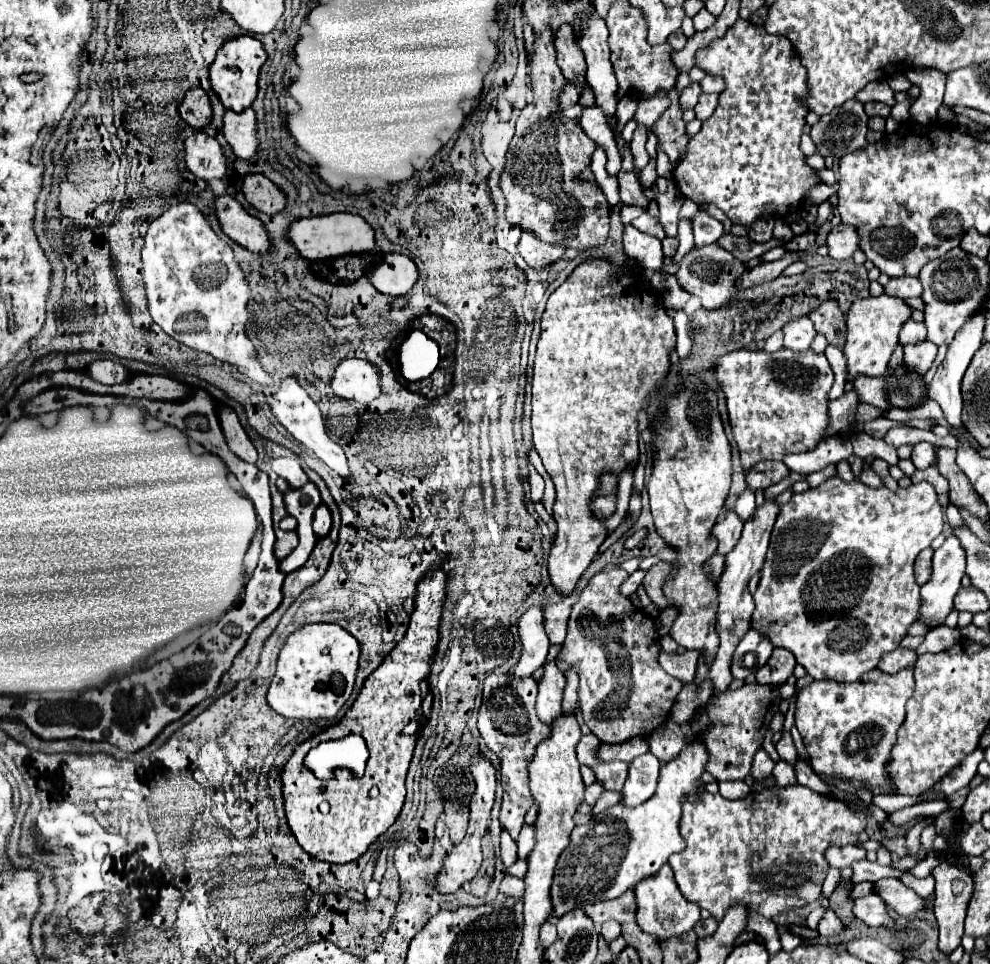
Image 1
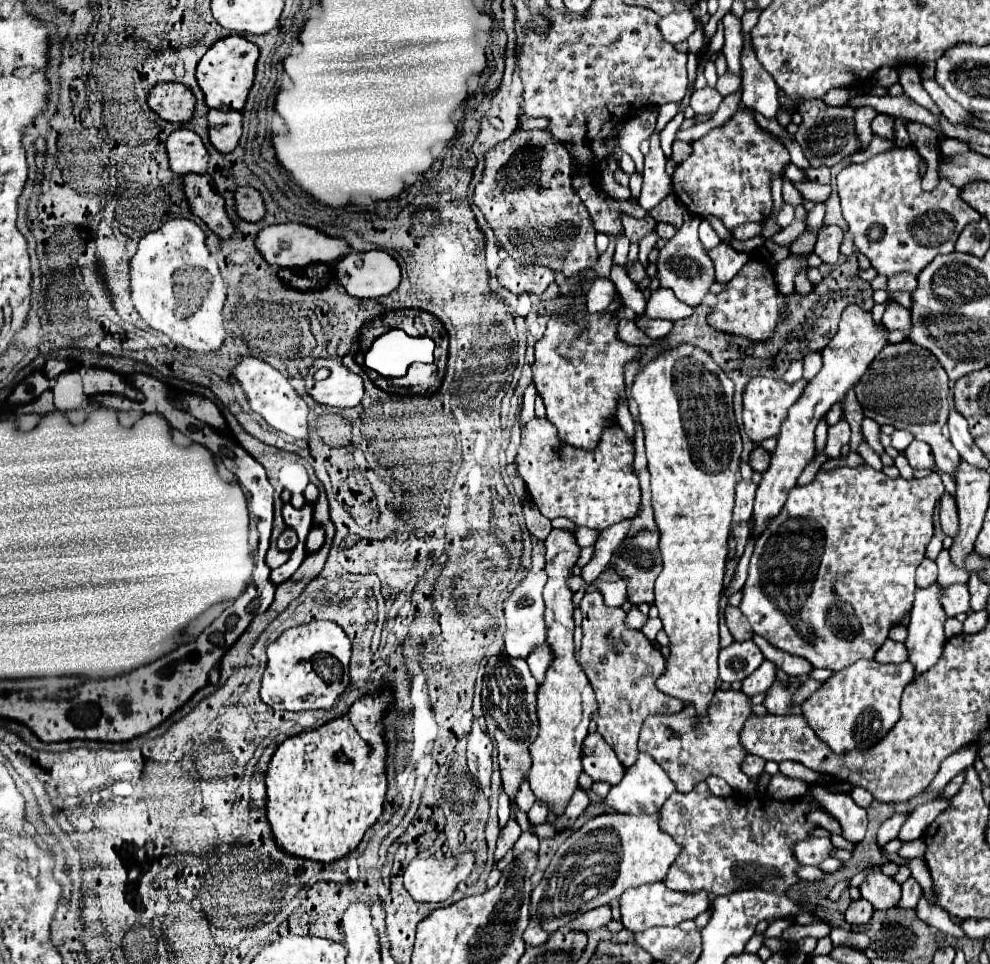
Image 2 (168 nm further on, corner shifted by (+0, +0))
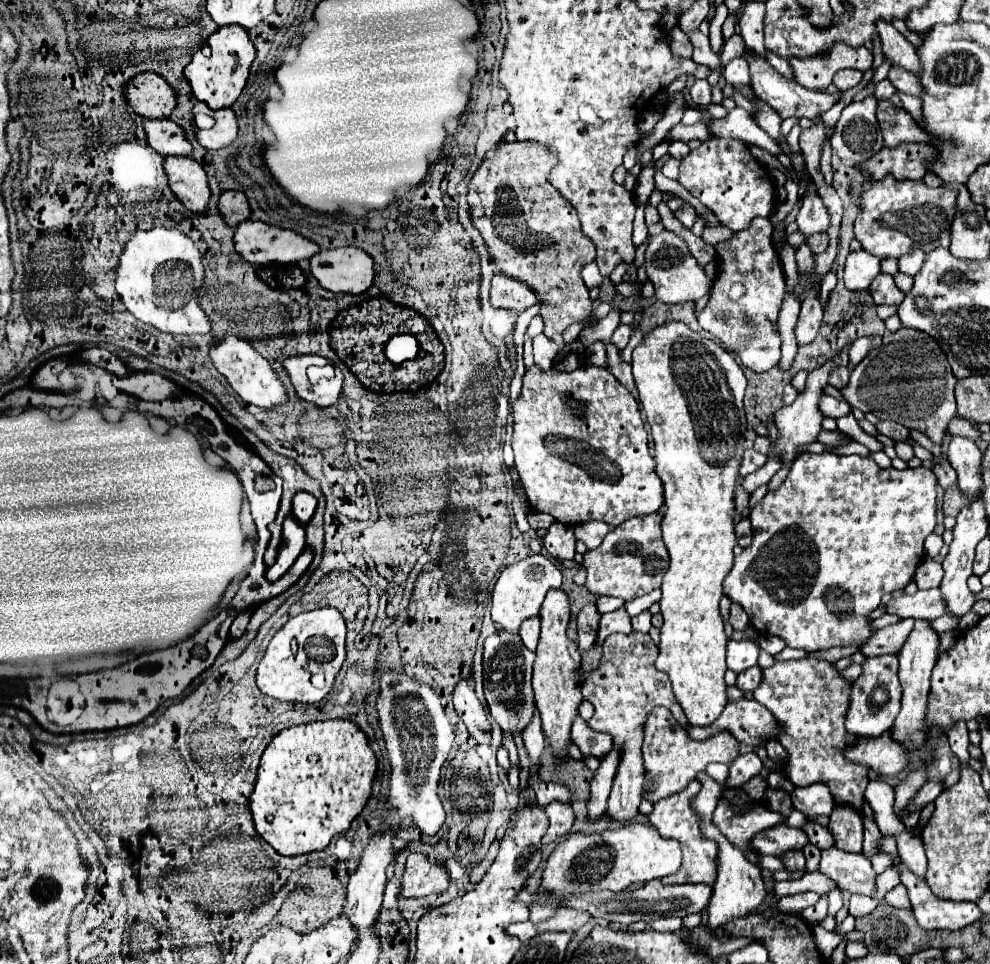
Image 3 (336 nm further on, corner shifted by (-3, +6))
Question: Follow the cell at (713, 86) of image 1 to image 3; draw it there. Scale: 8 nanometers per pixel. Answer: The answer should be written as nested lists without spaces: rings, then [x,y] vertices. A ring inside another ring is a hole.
[[[737,57],[733,61],[727,63],[725,67],[725,81],[729,85],[743,85],[743,87],[751,87],[751,79],[749,79],[749,63],[743,57]]]

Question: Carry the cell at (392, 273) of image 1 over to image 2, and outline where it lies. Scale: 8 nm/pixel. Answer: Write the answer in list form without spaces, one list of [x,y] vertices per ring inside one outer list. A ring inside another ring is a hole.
[[[384,251],[348,253],[332,263],[334,279],[350,297],[376,299],[400,285],[400,267]]]

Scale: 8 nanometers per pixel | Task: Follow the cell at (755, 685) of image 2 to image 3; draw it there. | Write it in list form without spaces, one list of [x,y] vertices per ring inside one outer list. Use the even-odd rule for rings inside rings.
[[[755,665],[755,667],[739,673],[735,685],[737,685],[743,693],[751,693],[751,691],[755,691],[755,689],[759,687],[761,679],[763,679],[763,669],[761,669],[759,665]]]

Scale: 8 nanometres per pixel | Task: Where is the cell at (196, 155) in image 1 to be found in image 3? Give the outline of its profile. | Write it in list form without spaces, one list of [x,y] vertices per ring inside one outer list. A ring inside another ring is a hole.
[[[151,119],[145,123],[145,131],[147,143],[163,157],[167,155],[189,157],[193,153],[193,143],[187,139],[187,133],[171,119]]]

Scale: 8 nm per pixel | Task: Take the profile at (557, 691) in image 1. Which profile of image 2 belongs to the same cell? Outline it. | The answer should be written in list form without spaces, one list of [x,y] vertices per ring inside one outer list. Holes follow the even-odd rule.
[[[538,645],[536,649],[532,649],[530,657],[526,659],[526,663],[528,663],[532,675],[538,679],[538,683],[542,683],[550,661],[552,661],[552,651],[550,651],[548,645]]]

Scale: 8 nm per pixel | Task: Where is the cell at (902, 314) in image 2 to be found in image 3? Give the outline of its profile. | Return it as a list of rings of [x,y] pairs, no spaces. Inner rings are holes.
[[[879,273],[873,283],[869,285],[869,291],[873,295],[873,301],[877,305],[885,303],[885,305],[893,305],[893,307],[899,307],[905,299],[905,293],[897,289],[897,285],[893,283],[893,277],[891,275],[885,275],[885,273]]]

